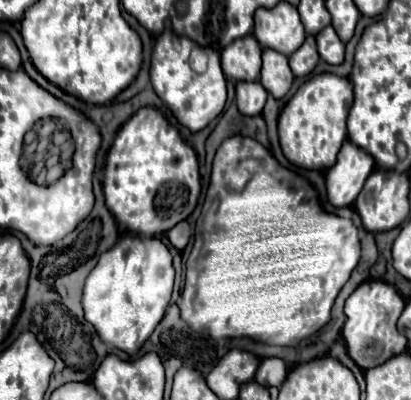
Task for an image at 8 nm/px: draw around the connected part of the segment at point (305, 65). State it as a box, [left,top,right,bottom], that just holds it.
[289,35,319,77]

